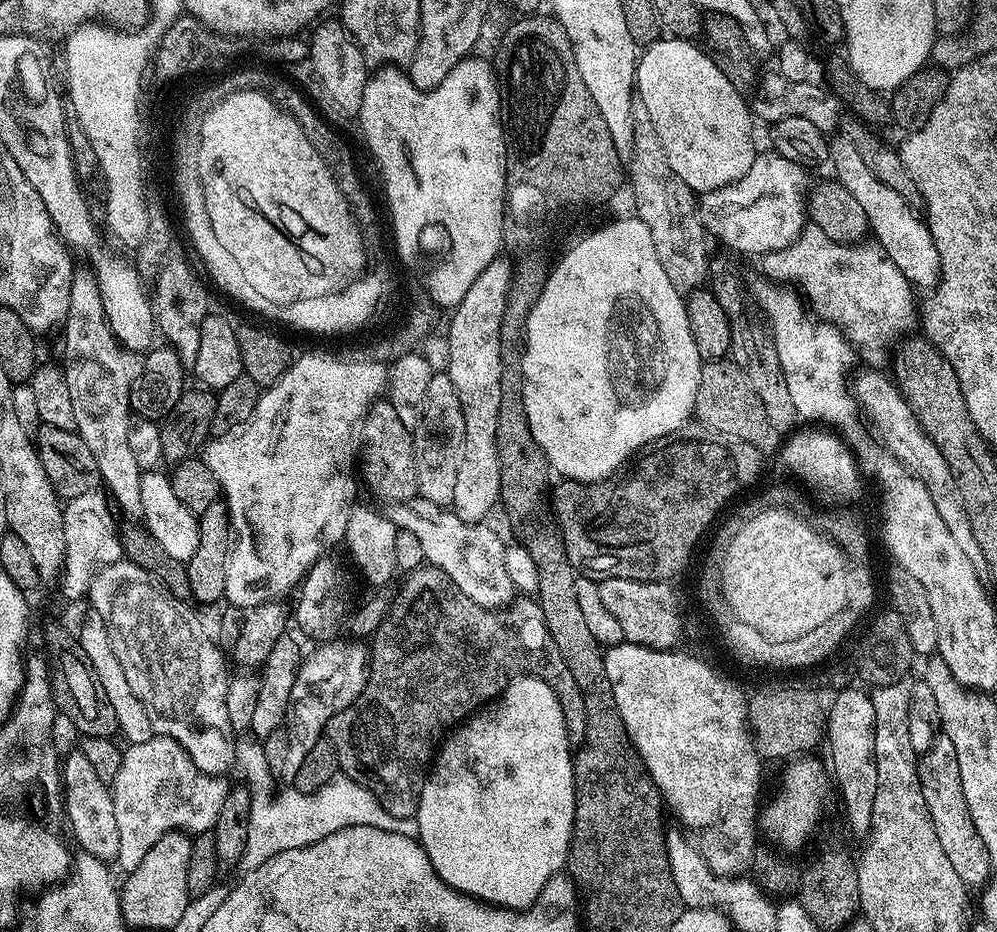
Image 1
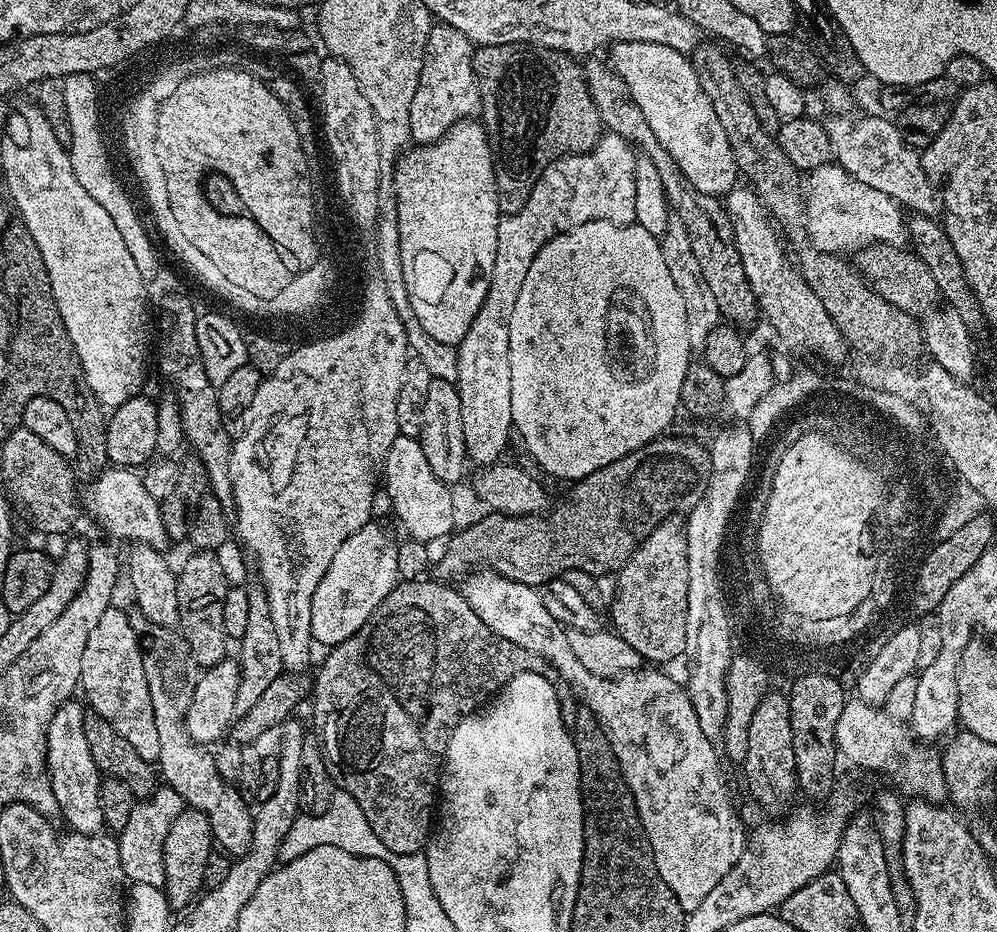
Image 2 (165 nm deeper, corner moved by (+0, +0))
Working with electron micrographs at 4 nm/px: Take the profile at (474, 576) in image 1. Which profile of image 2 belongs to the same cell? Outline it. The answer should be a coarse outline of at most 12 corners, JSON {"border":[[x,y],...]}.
{"border":[[541,593],[465,602],[602,726],[658,874],[690,913],[746,847],[683,683],[592,676]]}

